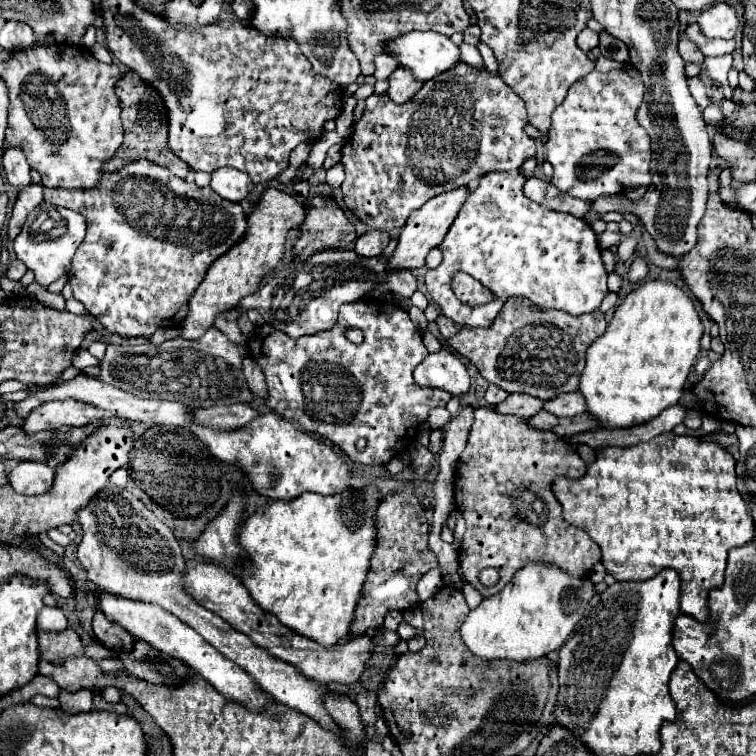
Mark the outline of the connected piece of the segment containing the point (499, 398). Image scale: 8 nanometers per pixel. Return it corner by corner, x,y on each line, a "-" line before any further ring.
490,385
490,387
488,387
488,391
486,391
486,395
484,395
484,399
486,399
486,403
488,403
490,407
494,407
494,405
502,403
506,397
508,397
508,393
506,393
506,391
502,391
502,389
498,389
496,385

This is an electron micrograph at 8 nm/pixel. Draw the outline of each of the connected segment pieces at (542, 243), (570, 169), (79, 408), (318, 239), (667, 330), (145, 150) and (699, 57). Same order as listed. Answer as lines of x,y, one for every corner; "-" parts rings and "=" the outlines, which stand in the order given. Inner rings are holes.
518,169
486,173
480,179
478,189
470,193
468,199
464,201
444,241
438,247
444,255
442,263
436,269
428,269
426,273
428,295
440,307
442,315
446,315
458,325
490,327
496,315
500,313
502,305
510,297
526,297
538,309
564,309
570,315
582,315
582,313
596,311
602,299
608,295
608,289
606,289
608,273
600,259
600,247
598,247
596,233
590,229
588,223
584,223
582,219
570,213
558,213
558,211
552,211
548,207
542,207
530,201
522,191
524,181
526,177
-
458,271
464,271
472,275
474,279
478,279
494,295
494,299
480,307
466,307
464,303
460,303
460,299
452,291
452,277
=
614,69
608,73
592,71
570,87
566,99
552,113
552,127
548,131
548,143
546,143
548,161
554,167
552,183
560,191
572,197
594,201
600,195
618,195
624,193
626,189
634,189
640,185
648,187
652,183
650,137
636,121
636,109
642,103
642,95
644,95
644,83
640,75
626,69
=
74,399
64,401
52,401
44,403
38,409
34,409
24,423
24,429
28,433
38,433
46,429
58,429
58,427
84,427
98,421
98,409
86,403
78,403
=
314,197
306,209
306,217
298,230
294,253
310,257
322,249
346,249
354,245
356,229
346,213
326,197
=
648,281
634,289
616,309
606,333
586,349
586,367
580,375
578,391
584,395
586,413
600,421
604,429
626,429
658,417
664,409
676,405
682,397
686,377
700,353
702,321
694,301
674,283
=
128,71
116,85
116,93
118,93
118,99
120,99
120,107
122,107
122,113
120,113
120,119
122,119
122,125
124,125
124,143
120,145
118,153
106,161
104,165
104,171
116,171
116,169
122,169
124,165
128,163
134,163
138,159
148,159
156,165
162,165
166,169
170,169
172,173
176,173
178,177
186,177
190,167
174,157
174,153
166,151
166,107
162,105
162,97
158,97
158,93
154,89
150,89
148,85
144,85
136,75
134,71
=
680,35
678,39
678,53
682,55
684,61
704,61
704,55
702,51
698,49
698,45
694,41
690,41
686,35

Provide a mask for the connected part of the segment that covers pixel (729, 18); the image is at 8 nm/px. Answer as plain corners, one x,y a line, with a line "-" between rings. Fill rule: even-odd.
726,3
712,5
710,9
706,9
706,13
700,13
698,25
704,37
732,39
738,29
738,13

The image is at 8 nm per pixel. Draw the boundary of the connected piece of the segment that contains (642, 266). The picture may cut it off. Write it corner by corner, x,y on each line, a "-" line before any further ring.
636,257
636,259
634,259
634,263
632,263
632,267
630,267
630,271
628,271
628,281
634,285
634,283
638,283
643,280
647,274
647,263
644,263
640,257

